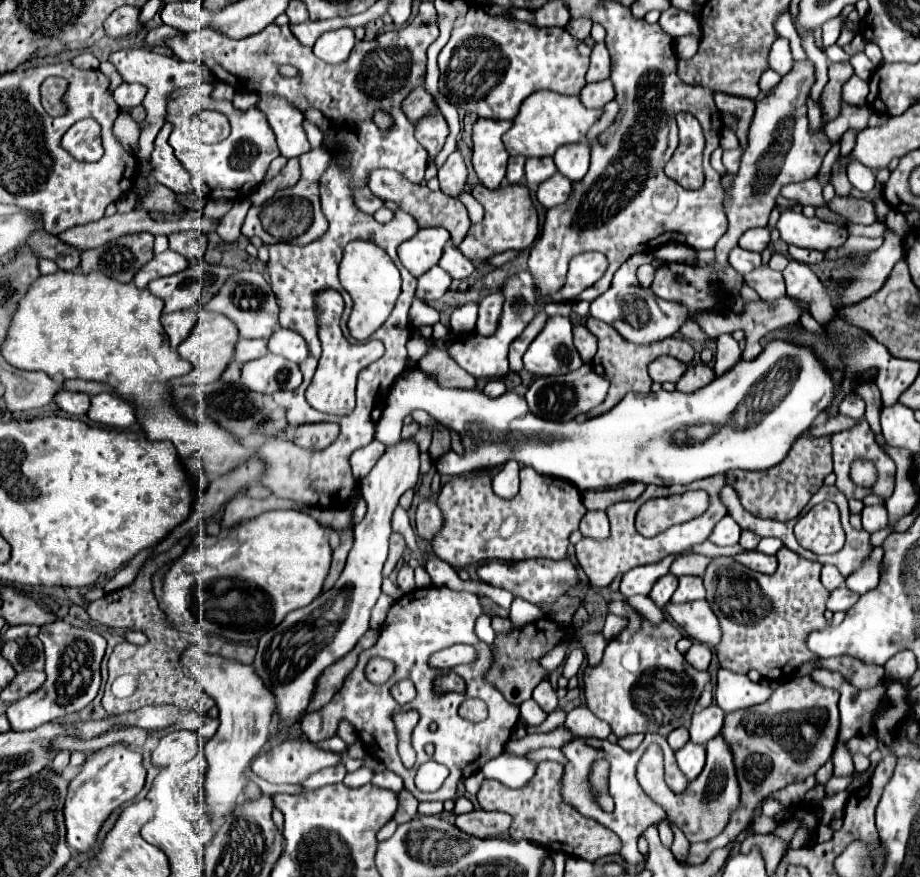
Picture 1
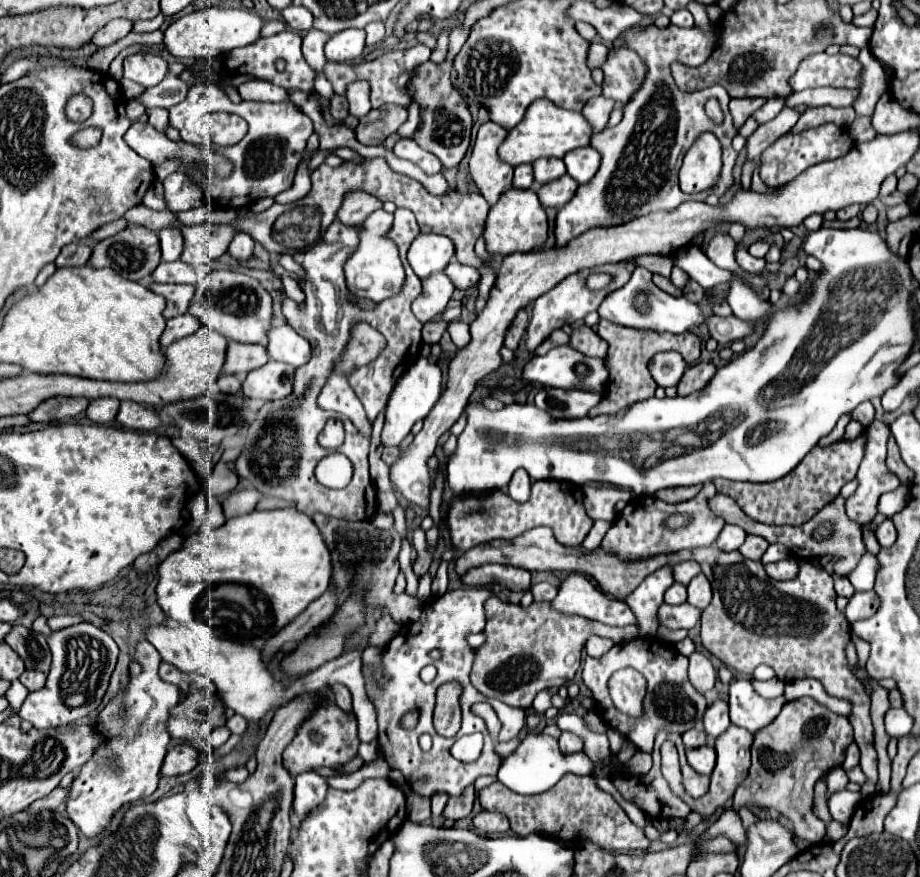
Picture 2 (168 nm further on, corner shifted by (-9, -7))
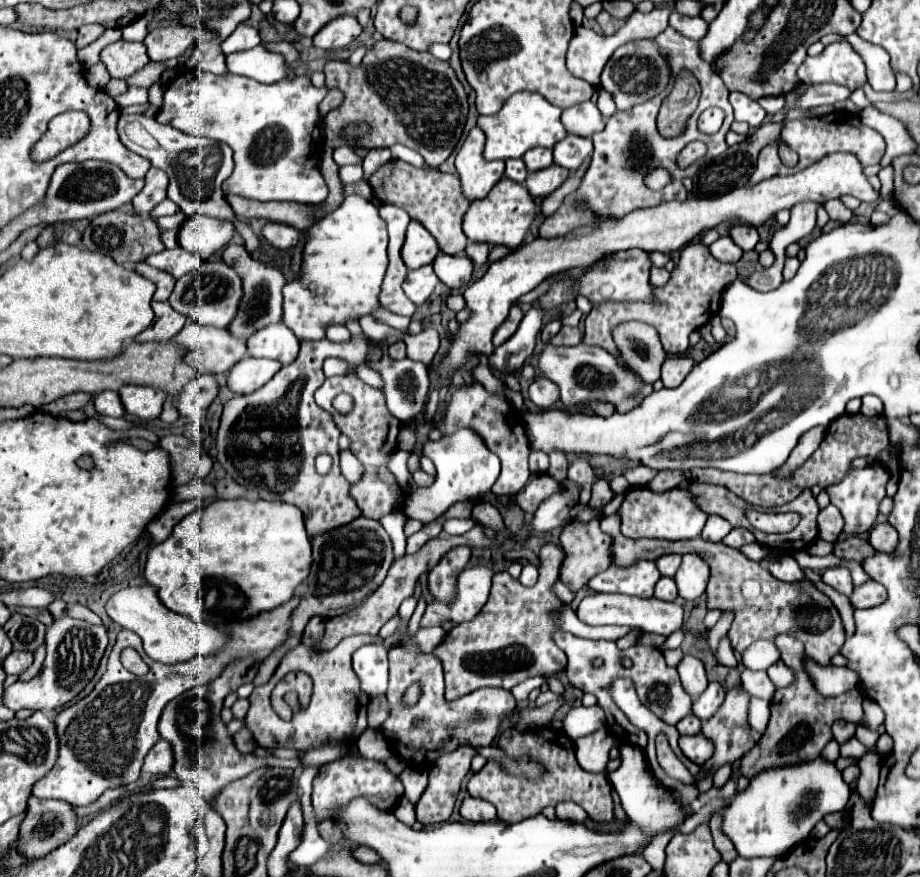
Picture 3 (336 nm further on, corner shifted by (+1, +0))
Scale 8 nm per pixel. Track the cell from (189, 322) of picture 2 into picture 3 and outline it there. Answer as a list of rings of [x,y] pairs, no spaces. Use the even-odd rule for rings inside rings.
[[[152,302],[152,310],[154,322],[144,332],[140,332],[134,342],[168,342],[186,324],[186,318],[172,310],[168,302]]]

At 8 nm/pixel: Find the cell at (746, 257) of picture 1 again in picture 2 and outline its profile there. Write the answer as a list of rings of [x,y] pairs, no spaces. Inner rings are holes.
[[[740,249],[736,251],[736,263],[748,273],[760,273],[766,265],[766,259],[756,259],[748,253],[748,249]]]

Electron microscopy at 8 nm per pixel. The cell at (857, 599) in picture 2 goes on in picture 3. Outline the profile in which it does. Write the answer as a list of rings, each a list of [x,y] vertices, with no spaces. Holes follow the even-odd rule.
[[[870,580],[870,582],[854,588],[854,592],[850,596],[850,602],[852,602],[854,608],[872,608],[872,606],[882,604],[886,598],[888,598],[886,588],[880,582]]]

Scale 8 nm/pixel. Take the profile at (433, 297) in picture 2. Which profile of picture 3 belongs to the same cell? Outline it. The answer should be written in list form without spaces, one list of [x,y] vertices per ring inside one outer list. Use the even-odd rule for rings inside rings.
[[[428,264],[418,270],[408,270],[406,280],[402,282],[402,290],[412,302],[416,302],[416,306],[420,306],[422,302],[428,300],[428,296],[432,294],[436,284],[438,284],[438,276],[434,274],[432,266]]]

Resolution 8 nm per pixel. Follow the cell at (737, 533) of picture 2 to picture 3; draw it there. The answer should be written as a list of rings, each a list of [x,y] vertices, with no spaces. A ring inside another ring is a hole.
[[[708,516],[708,522],[706,522],[700,536],[704,540],[710,540],[710,542],[720,542],[730,530],[732,530],[730,522],[722,520],[722,516]]]

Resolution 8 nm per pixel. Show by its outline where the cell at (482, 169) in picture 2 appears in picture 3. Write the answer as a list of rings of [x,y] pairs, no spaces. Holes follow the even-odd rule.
[[[474,126],[468,138],[464,140],[460,152],[456,154],[456,170],[462,184],[462,194],[468,200],[484,198],[490,192],[490,188],[504,176],[502,160],[484,160],[484,140],[484,132],[478,126]]]

